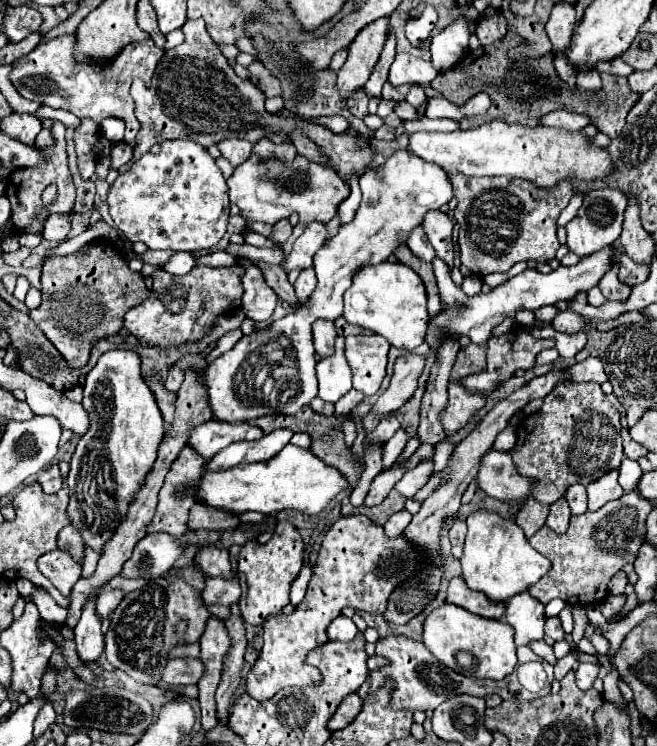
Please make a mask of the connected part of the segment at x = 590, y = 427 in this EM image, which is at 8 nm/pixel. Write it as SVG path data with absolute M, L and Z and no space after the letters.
M559 382L551 394L543 398L539 412L517 424L517 442L511 454L515 468L523 476L535 478L539 484L533 498L551 506L573 484L591 484L623 460L619 412L609 404L603 390L595 382Z

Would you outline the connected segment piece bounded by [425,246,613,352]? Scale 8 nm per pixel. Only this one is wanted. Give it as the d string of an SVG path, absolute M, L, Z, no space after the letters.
M609 246L607 250L599 250L599 252L595 252L587 258L581 258L581 262L575 264L575 266L559 266L557 270L553 270L549 274L541 274L535 268L527 268L521 274L517 274L515 278L507 280L505 284L493 288L489 294L481 292L481 294L475 294L475 296L467 296L463 292L463 288L453 282L451 270L447 268L447 264L441 258L435 258L433 260L433 270L435 270L435 278L437 278L443 308L437 316L433 316L429 320L425 340L431 348L431 352L437 352L439 346L443 344L443 340L447 340L447 338L469 336L471 342L485 344L493 336L493 330L503 320L515 318L515 314L519 310L537 310L537 308L547 306L547 304L555 304L555 302L561 302L561 300L571 300L581 290L591 290L593 286L599 284L603 274L611 268L611 250L613 250L613 246Z

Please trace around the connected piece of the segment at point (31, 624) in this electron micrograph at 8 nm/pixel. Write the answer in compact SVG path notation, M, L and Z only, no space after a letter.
M27 600L23 616L17 618L17 620L13 620L13 624L1 632L1 646L5 650L9 650L11 658L13 658L11 690L25 692L29 696L29 699L37 697L41 685L41 674L43 674L43 670L45 670L45 666L47 666L53 650L57 648L57 644L55 644L49 628L43 628L41 616L39 616L39 610L37 610L35 602Z

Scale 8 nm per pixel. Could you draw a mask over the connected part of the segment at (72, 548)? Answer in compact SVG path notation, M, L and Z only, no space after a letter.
M65 526L65 528L59 532L57 548L59 548L59 550L65 550L67 554L71 554L71 558L73 558L75 562L83 564L85 544L83 544L83 538L79 536L79 532L77 532L73 526Z

